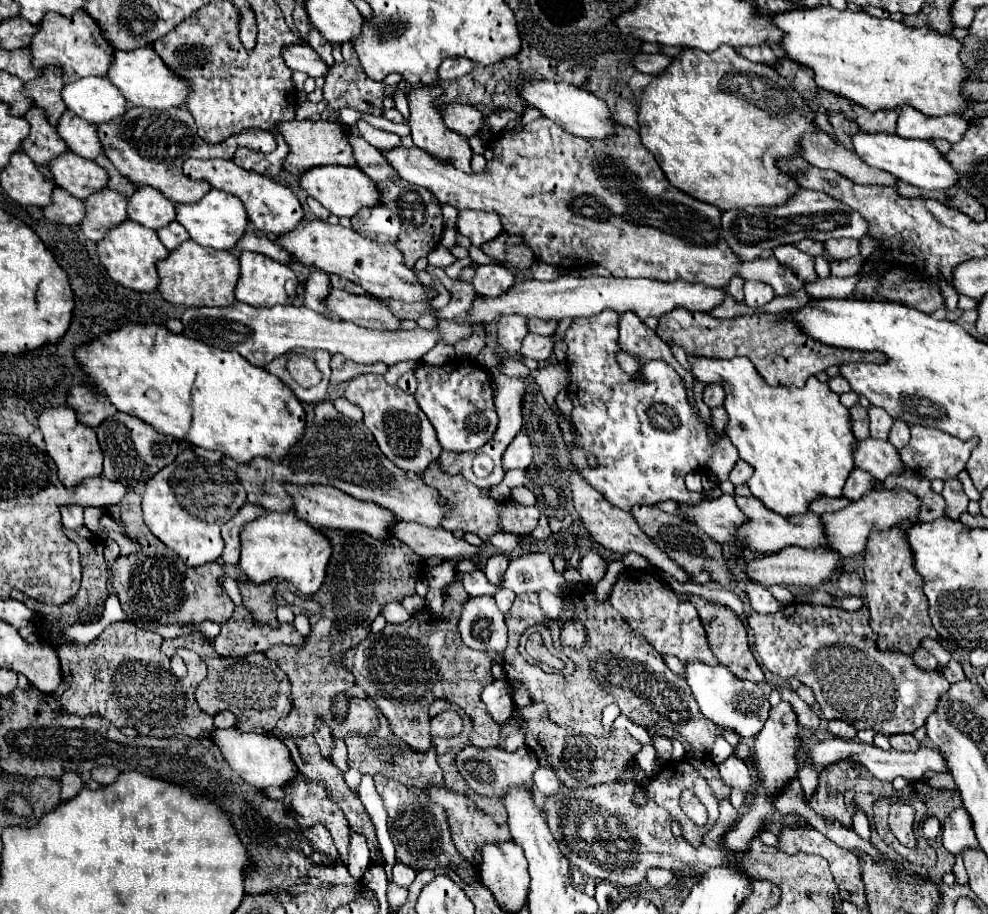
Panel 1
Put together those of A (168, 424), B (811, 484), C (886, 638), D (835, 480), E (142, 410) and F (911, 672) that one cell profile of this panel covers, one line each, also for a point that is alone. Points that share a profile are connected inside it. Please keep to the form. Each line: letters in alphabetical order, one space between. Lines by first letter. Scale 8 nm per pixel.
A E
B D
C
F

